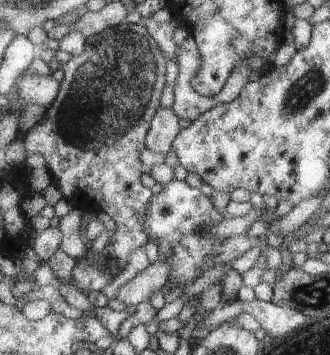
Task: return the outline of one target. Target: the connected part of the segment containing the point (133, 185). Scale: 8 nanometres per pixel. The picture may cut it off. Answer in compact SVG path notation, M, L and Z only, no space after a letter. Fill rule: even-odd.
M118 26L98 32L86 40L82 55L73 56L62 65L65 77L56 101L47 109L44 118L23 134L23 142L29 155L42 154L47 159L50 171L66 201L94 213L106 212L116 222L116 233L110 239L112 243L100 253L90 252L74 268L72 283L85 294L89 291L101 292L112 281L113 273L116 270L120 272L128 263L130 253L146 245L151 238L145 232L142 217L153 194L152 189L143 183L144 163L141 155L147 149L147 135L165 92L166 67L168 58L160 51L159 43L150 35L144 37L132 31L120 31Z

